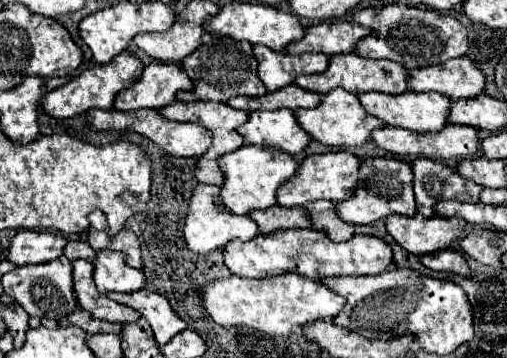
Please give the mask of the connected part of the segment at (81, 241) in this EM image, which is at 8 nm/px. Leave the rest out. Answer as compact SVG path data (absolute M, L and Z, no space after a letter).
M74 237L66 245L66 257L70 261L74 261L74 259L88 259L88 261L92 261L96 257L96 251L86 243L84 237Z

